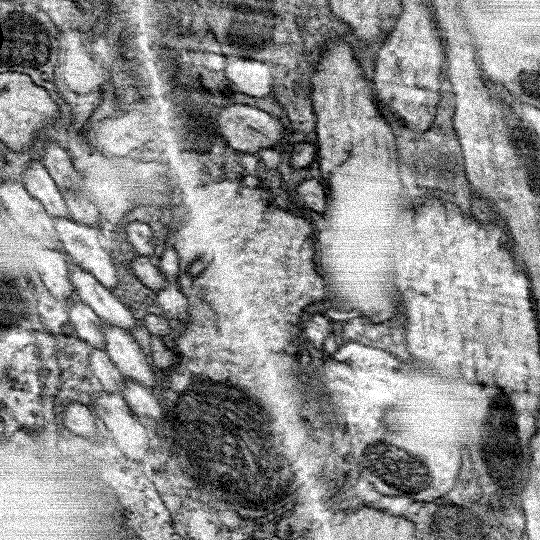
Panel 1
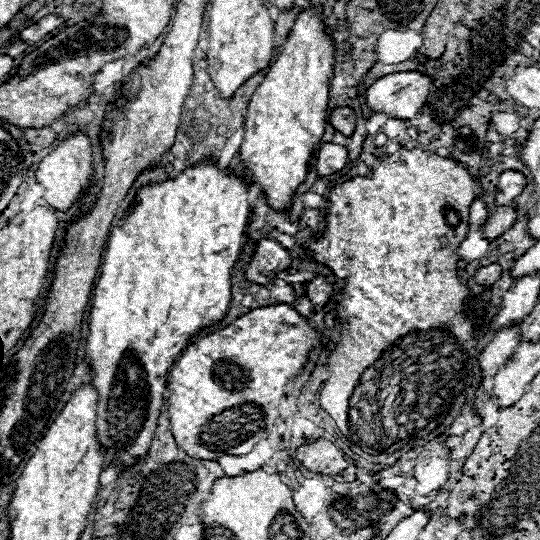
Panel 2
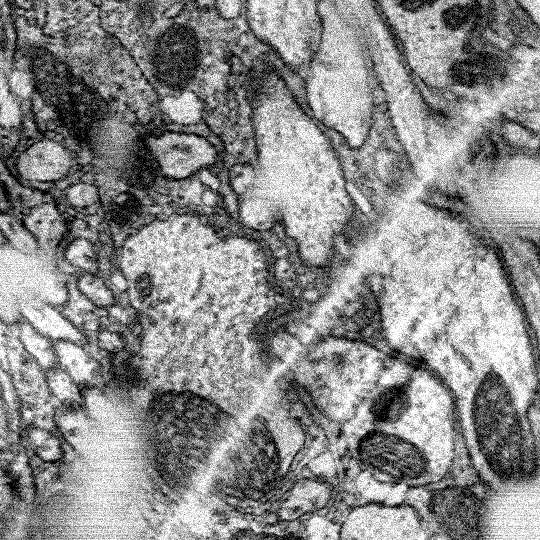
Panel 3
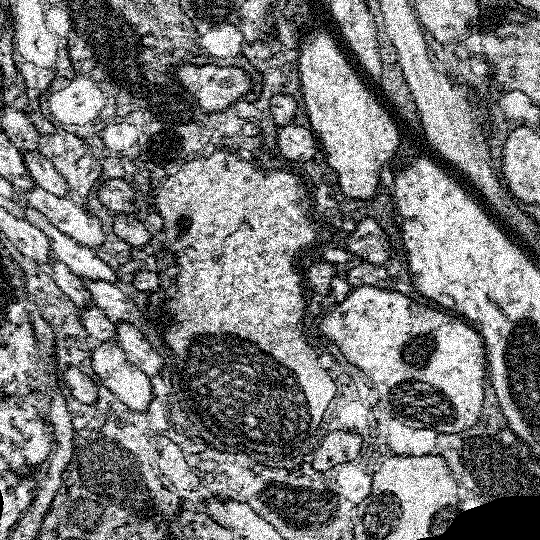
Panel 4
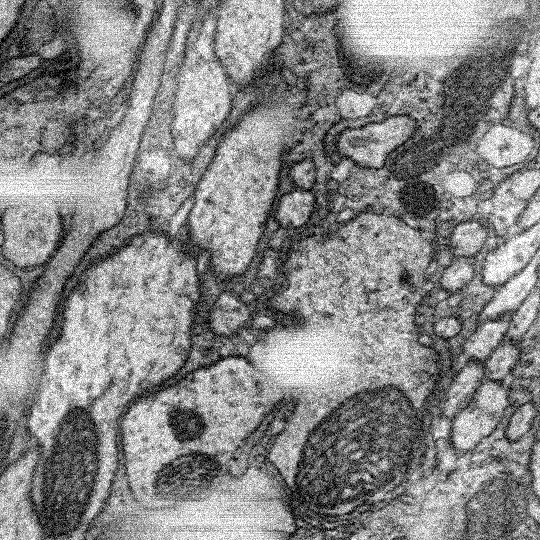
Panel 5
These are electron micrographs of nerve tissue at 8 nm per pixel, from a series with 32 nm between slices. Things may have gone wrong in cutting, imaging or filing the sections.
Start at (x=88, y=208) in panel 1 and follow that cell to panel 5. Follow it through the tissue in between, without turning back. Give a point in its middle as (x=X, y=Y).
(x=539, y=204)

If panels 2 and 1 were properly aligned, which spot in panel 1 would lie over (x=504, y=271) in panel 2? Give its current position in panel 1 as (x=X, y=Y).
(x=138, y=321)

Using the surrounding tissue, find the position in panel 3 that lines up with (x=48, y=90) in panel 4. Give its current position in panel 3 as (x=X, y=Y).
(x=10, y=150)

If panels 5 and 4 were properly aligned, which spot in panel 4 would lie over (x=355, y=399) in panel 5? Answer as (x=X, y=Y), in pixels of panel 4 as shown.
(x=241, y=345)

